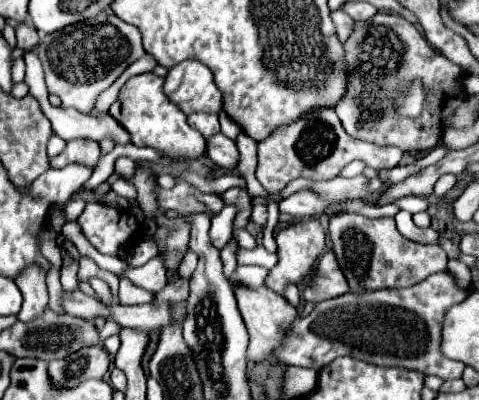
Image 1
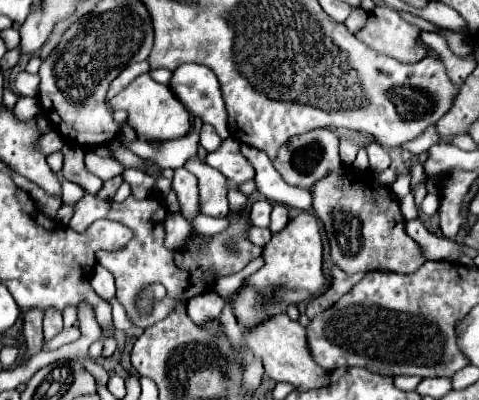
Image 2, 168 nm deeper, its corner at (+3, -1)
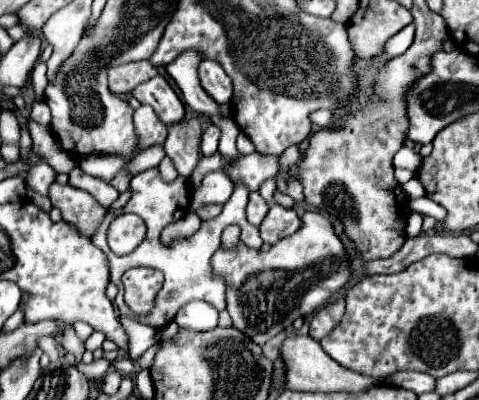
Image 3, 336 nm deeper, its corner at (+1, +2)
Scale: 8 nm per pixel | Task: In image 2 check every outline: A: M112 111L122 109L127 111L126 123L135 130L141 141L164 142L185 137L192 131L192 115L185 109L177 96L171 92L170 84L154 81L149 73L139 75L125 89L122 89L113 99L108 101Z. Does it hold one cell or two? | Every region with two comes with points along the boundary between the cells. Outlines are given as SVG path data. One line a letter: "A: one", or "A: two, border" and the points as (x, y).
A: one

